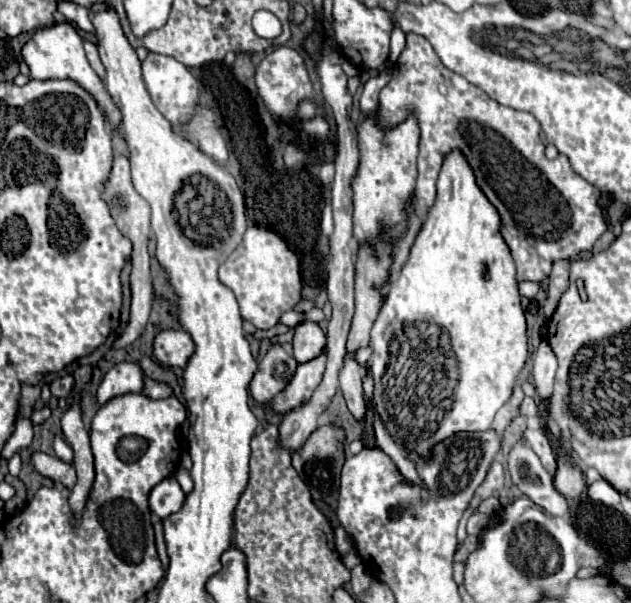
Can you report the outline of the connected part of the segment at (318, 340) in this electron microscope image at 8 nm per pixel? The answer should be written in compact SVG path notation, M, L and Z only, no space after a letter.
M304 320L296 326L294 330L294 358L298 362L306 362L312 360L314 356L318 356L318 352L322 352L326 344L326 334L322 332L322 328L316 322Z

